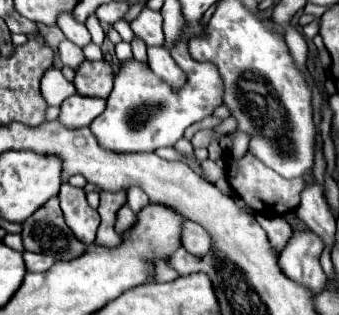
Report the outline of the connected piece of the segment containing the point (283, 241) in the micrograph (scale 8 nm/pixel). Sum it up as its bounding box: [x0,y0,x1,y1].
[255,213,292,255]

